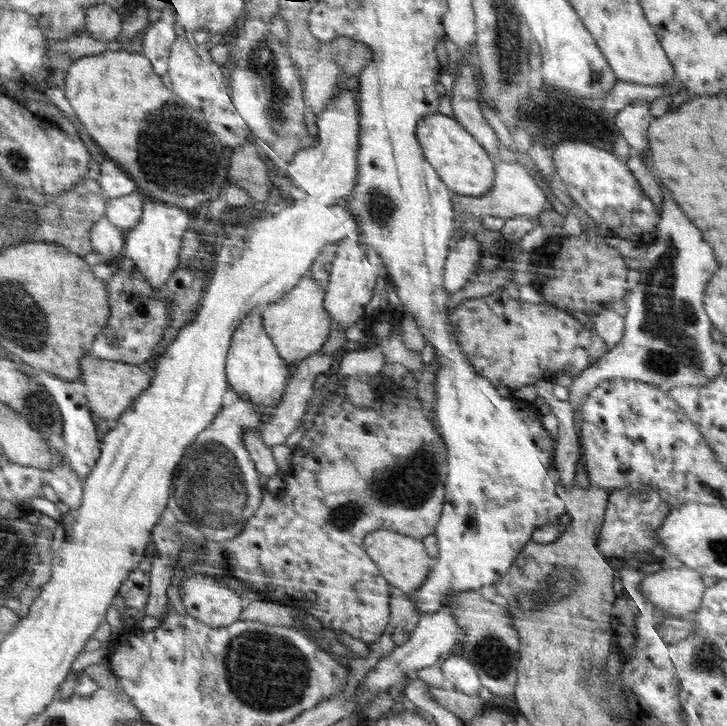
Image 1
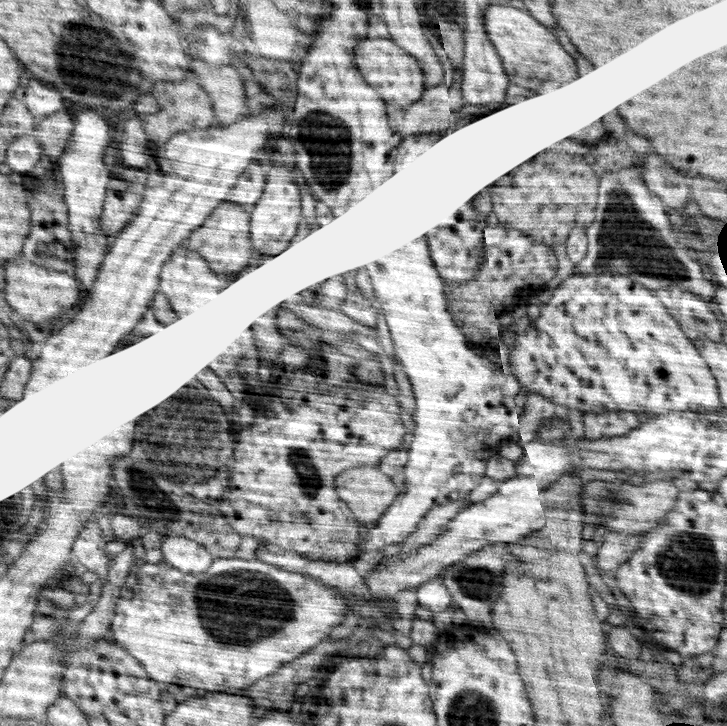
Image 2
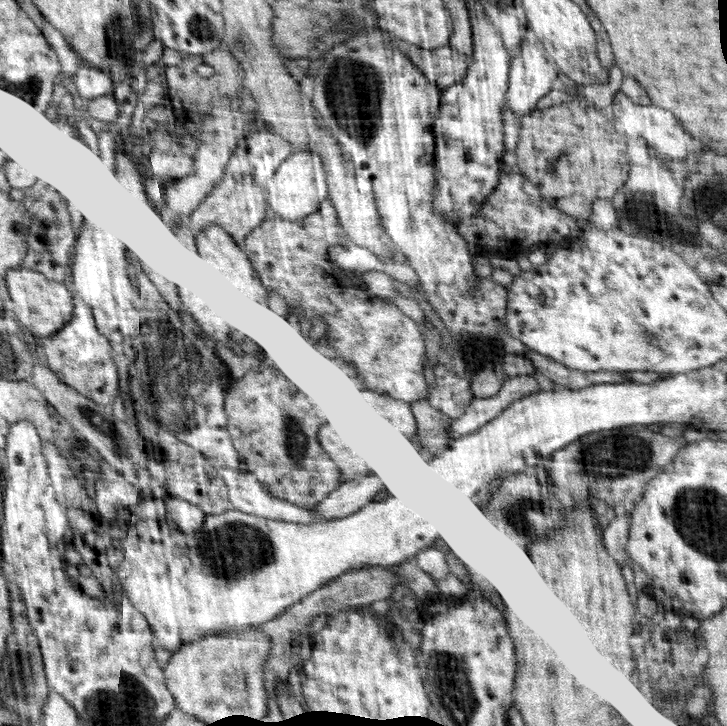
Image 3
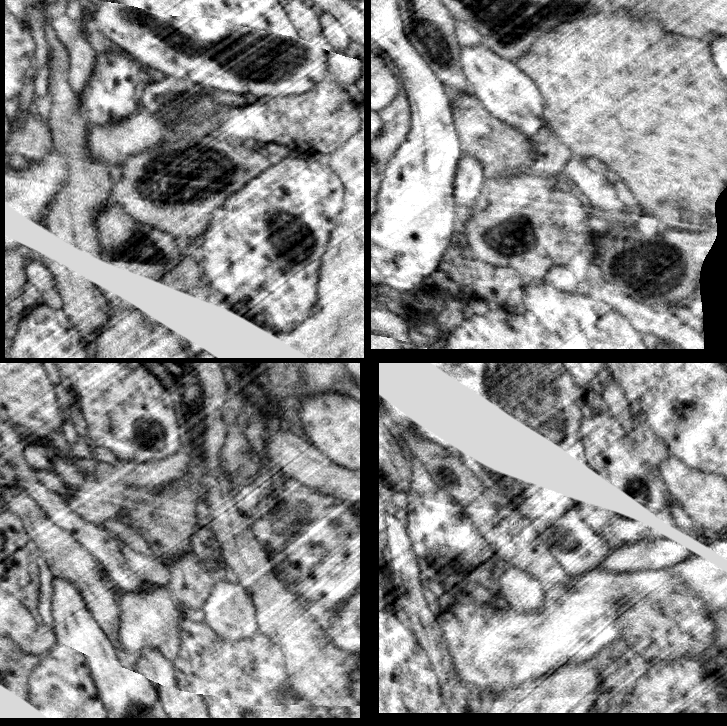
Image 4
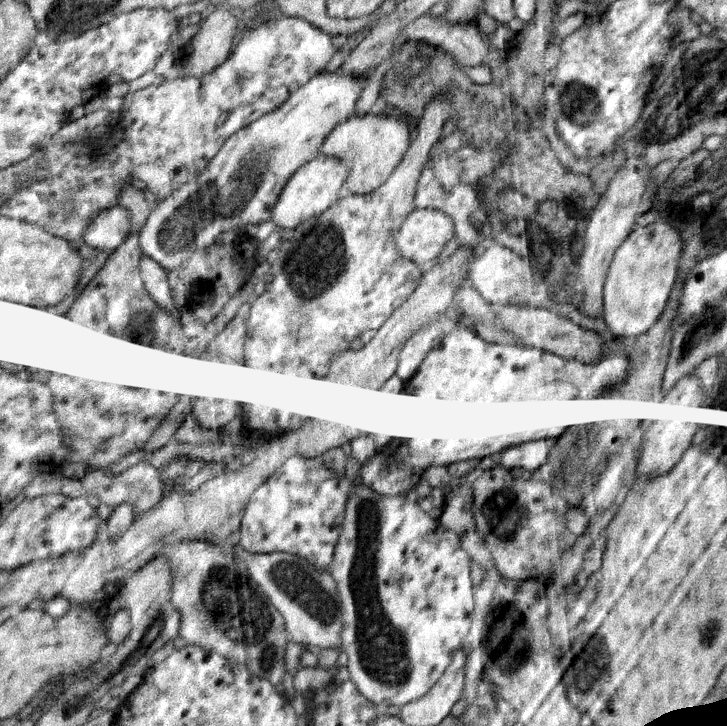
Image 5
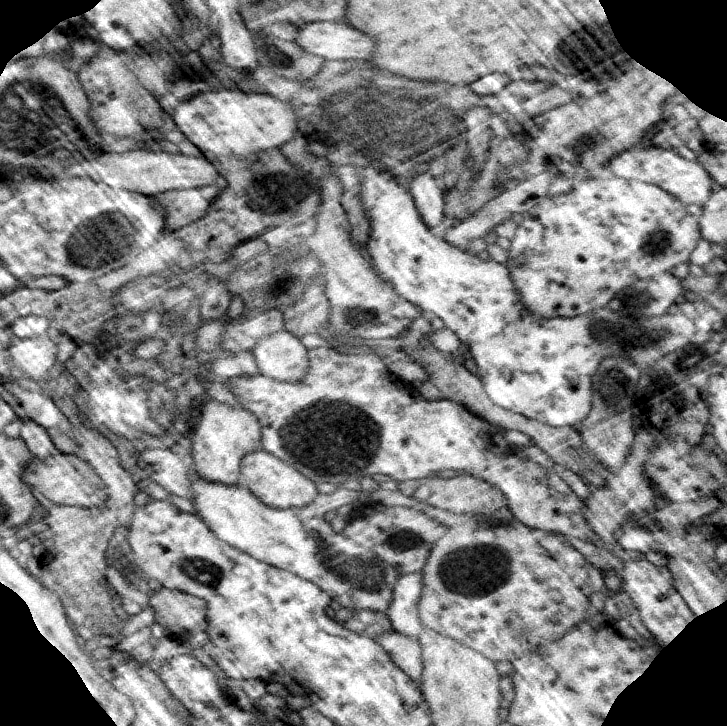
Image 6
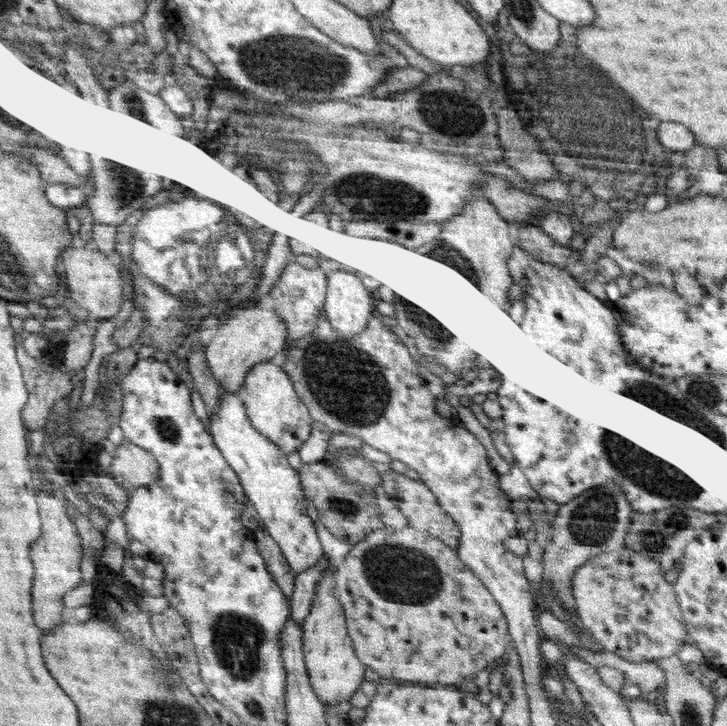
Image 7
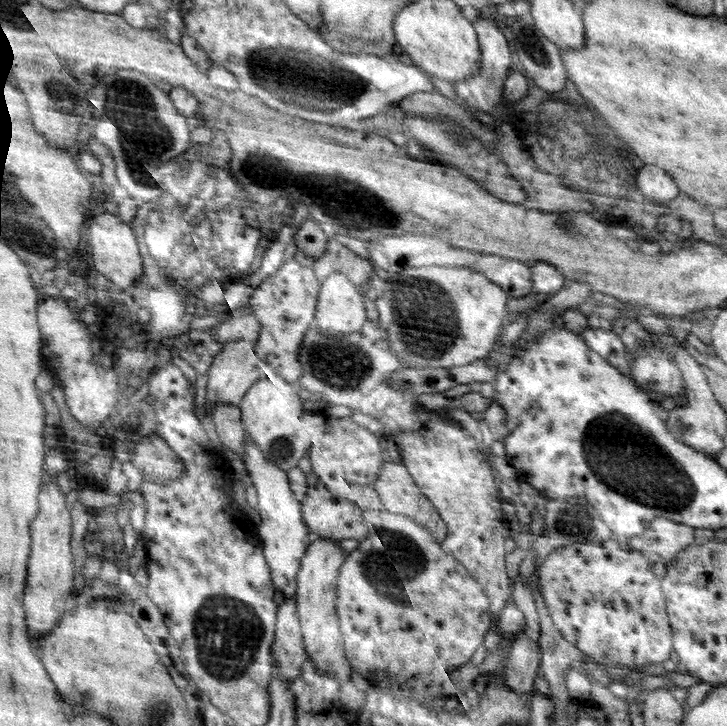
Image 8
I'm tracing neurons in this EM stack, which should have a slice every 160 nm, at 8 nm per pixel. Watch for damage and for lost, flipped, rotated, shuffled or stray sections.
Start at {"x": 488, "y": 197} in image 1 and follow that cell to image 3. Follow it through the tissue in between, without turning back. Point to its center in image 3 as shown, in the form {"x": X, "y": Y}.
{"x": 442, "y": 65}

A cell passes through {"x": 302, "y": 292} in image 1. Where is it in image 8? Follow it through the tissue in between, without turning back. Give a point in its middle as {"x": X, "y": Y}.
{"x": 234, "y": 371}

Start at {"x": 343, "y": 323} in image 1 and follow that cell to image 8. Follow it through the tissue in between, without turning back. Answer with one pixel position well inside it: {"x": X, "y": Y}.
{"x": 340, "y": 310}

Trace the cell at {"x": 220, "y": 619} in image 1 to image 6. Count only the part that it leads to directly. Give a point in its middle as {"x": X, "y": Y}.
{"x": 405, "y": 650}

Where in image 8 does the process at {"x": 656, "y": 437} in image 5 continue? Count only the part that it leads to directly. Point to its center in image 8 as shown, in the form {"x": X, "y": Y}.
{"x": 555, "y": 16}

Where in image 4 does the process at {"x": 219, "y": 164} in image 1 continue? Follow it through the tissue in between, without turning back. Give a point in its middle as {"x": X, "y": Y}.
{"x": 10, "y": 378}

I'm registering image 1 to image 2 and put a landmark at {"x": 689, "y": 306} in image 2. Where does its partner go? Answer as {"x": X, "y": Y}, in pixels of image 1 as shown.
{"x": 723, "y": 417}

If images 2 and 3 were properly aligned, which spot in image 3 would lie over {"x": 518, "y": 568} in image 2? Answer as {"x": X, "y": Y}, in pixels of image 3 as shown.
{"x": 537, "y": 490}

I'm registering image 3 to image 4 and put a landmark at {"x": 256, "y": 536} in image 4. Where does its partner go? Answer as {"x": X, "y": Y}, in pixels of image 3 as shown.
{"x": 314, "y": 123}

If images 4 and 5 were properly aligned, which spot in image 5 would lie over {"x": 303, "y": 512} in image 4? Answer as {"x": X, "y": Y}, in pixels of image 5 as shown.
{"x": 554, "y": 270}

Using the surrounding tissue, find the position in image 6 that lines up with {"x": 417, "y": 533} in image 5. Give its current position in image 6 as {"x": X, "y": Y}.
{"x": 526, "y": 253}

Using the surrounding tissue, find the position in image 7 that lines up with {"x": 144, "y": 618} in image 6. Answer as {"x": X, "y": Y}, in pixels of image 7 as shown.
{"x": 89, "y": 445}

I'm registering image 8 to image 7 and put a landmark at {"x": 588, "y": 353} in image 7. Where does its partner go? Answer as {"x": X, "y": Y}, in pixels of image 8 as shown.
{"x": 566, "y": 382}

